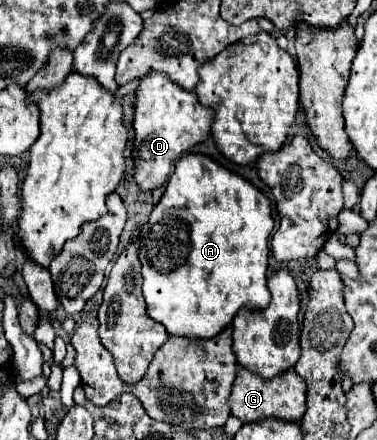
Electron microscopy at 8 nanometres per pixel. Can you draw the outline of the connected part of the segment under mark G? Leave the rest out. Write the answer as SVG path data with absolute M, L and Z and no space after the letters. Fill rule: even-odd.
M238 368L238 376L234 380L228 404L230 404L230 414L240 418L244 424L266 420L266 418L300 422L306 412L306 384L294 370L288 370L280 378L264 380L264 378L258 378L258 374Z

